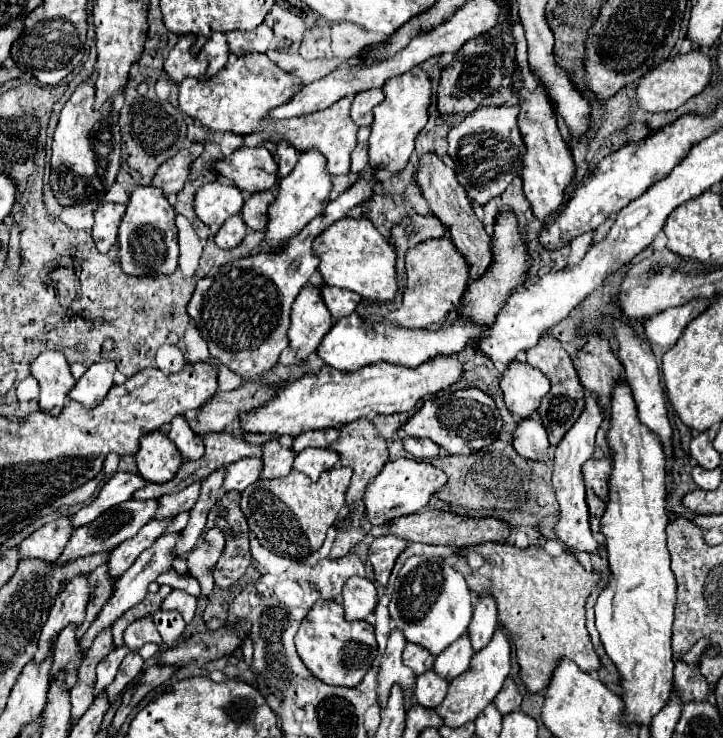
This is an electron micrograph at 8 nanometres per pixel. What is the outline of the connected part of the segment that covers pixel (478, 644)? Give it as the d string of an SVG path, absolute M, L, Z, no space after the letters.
M481 597L475 605L473 611L473 619L469 623L469 639L471 639L471 647L473 653L481 651L493 637L497 629L497 609L495 609L495 601L493 597Z

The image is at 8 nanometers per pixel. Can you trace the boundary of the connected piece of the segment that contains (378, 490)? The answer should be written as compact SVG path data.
M399 457L395 461L387 461L377 477L367 485L363 503L365 503L365 519L371 525L385 525L387 521L403 515L411 515L423 511L431 499L431 495L447 483L447 477L441 469L433 467L427 461Z

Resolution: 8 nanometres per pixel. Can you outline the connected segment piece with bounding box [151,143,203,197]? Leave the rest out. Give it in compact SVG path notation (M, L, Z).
M191 143L191 145L183 147L175 157L167 159L157 169L151 185L159 187L165 197L171 193L179 193L189 177L189 165L201 155L201 151L203 151L201 143Z

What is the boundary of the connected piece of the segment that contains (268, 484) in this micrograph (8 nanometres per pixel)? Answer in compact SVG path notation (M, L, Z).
M345 467L323 471L317 481L311 481L297 471L291 471L281 479L259 479L243 491L241 511L251 533L255 533L265 549L293 561L305 561L323 545L327 529L337 521L337 513L345 505L349 481L351 469Z

